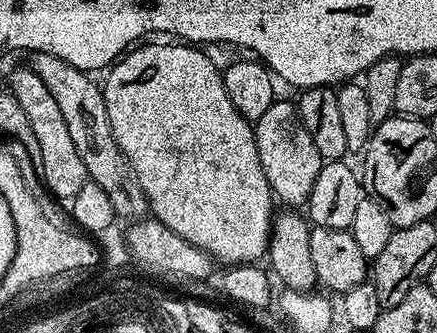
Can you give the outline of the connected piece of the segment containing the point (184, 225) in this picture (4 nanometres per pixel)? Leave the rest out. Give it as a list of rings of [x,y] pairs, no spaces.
[[[151,41],[146,45],[139,45],[128,50],[106,72],[106,75],[108,74],[107,80],[102,80],[101,83],[105,108],[107,108],[109,115],[109,125],[112,126],[113,137],[116,138],[121,153],[127,158],[128,165],[131,167],[136,181],[140,183],[140,187],[144,191],[147,206],[154,218],[159,219],[169,229],[173,229],[173,233],[185,237],[185,241],[197,245],[203,251],[208,251],[211,258],[220,264],[255,263],[259,261],[262,255],[264,258],[269,251],[271,224],[273,222],[271,186],[261,169],[261,157],[257,153],[254,126],[245,117],[241,117],[241,113],[237,113],[237,109],[233,109],[233,101],[229,101],[229,93],[225,93],[223,72],[220,64],[215,64],[203,51],[206,50],[195,45],[188,45],[182,41]]]

